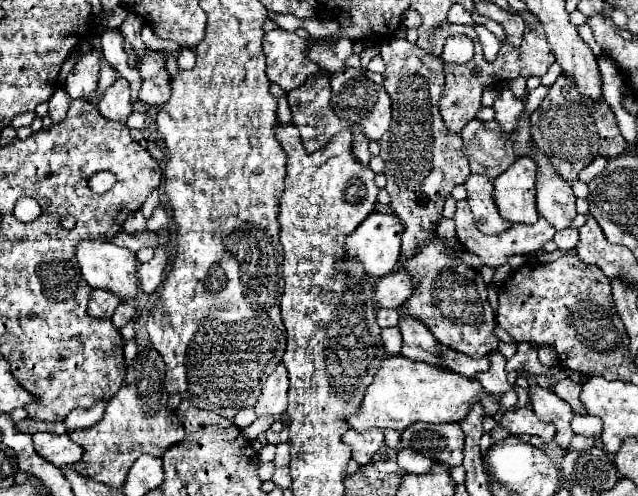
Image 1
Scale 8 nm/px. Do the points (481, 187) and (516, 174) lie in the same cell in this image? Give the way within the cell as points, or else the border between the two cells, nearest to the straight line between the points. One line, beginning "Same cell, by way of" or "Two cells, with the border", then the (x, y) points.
Two cells, with the border (492, 180), (494, 185), (492, 196), (499, 210), (499, 215), (505, 221), (510, 222), (510, 224)

